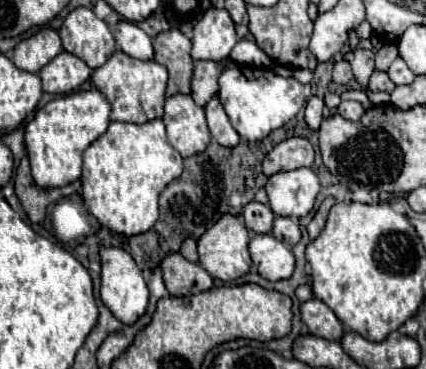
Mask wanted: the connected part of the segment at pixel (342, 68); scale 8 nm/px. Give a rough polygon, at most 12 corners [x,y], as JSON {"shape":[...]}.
{"shape":[[346,59],[334,65],[332,79],[346,85],[352,79],[352,69]]}

